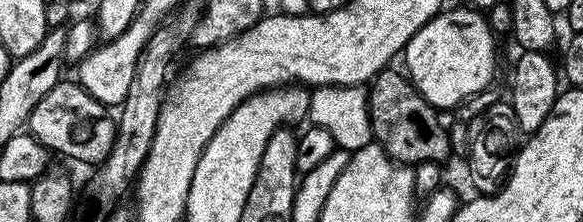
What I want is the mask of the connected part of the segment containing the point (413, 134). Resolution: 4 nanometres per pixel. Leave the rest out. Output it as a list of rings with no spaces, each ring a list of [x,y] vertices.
[[[384,68],[371,79],[369,89],[367,90],[368,116],[371,121],[371,136],[374,141],[378,142],[379,147],[391,157],[394,162],[400,164],[418,164],[420,162],[438,162],[445,163],[442,167],[443,182],[446,189],[456,195],[463,202],[472,202],[475,198],[480,197],[480,192],[473,184],[473,176],[469,172],[469,164],[467,158],[457,158],[452,156],[451,141],[447,135],[447,126],[442,122],[440,111],[425,100],[425,96],[421,96],[421,92],[417,92],[417,88],[407,77],[406,73],[395,71],[395,68]]]

